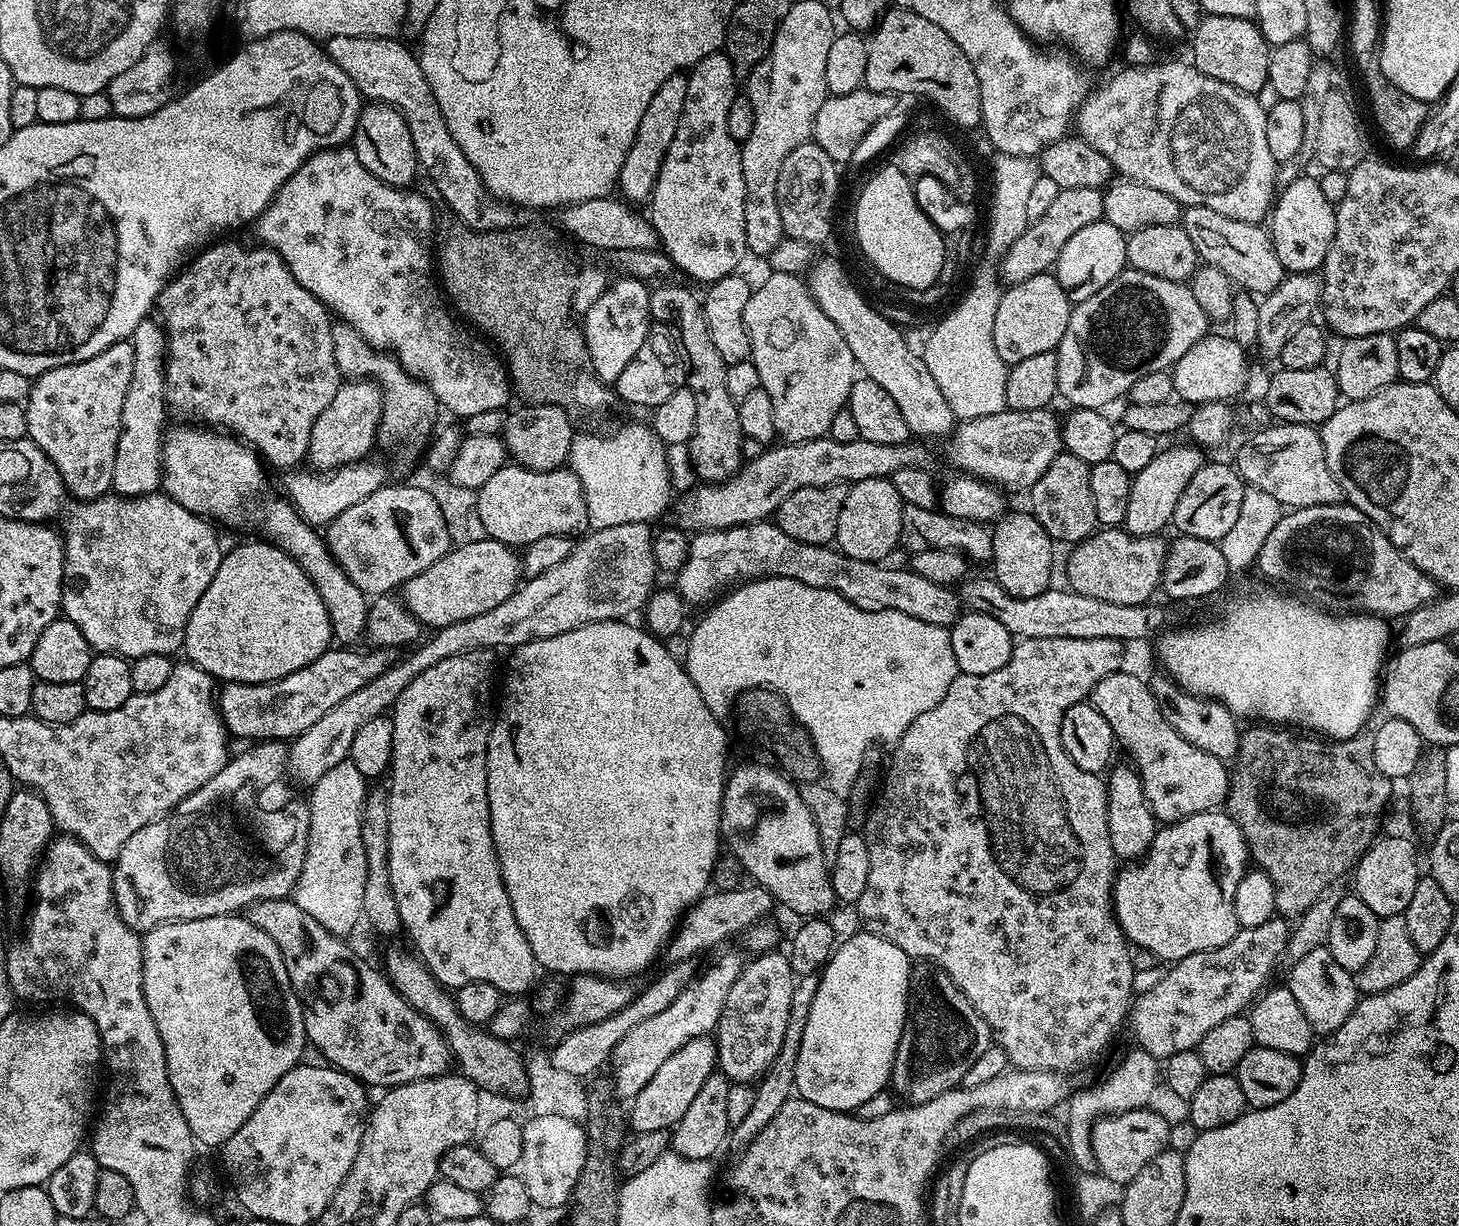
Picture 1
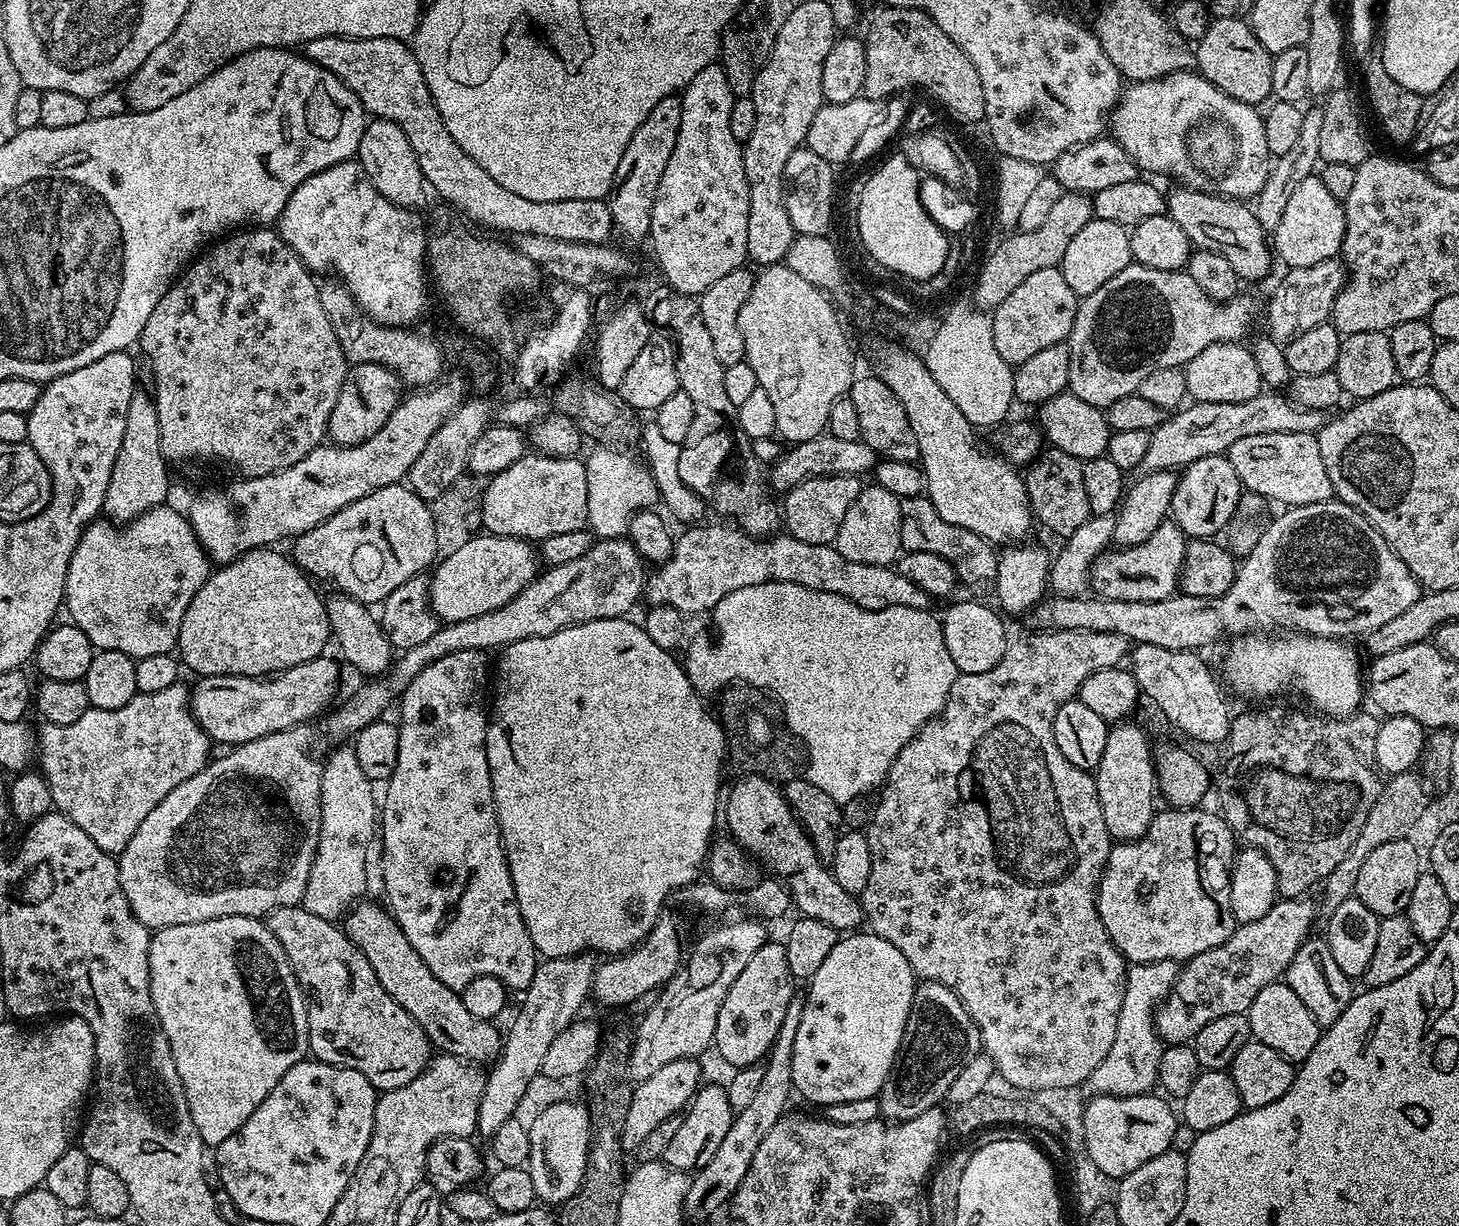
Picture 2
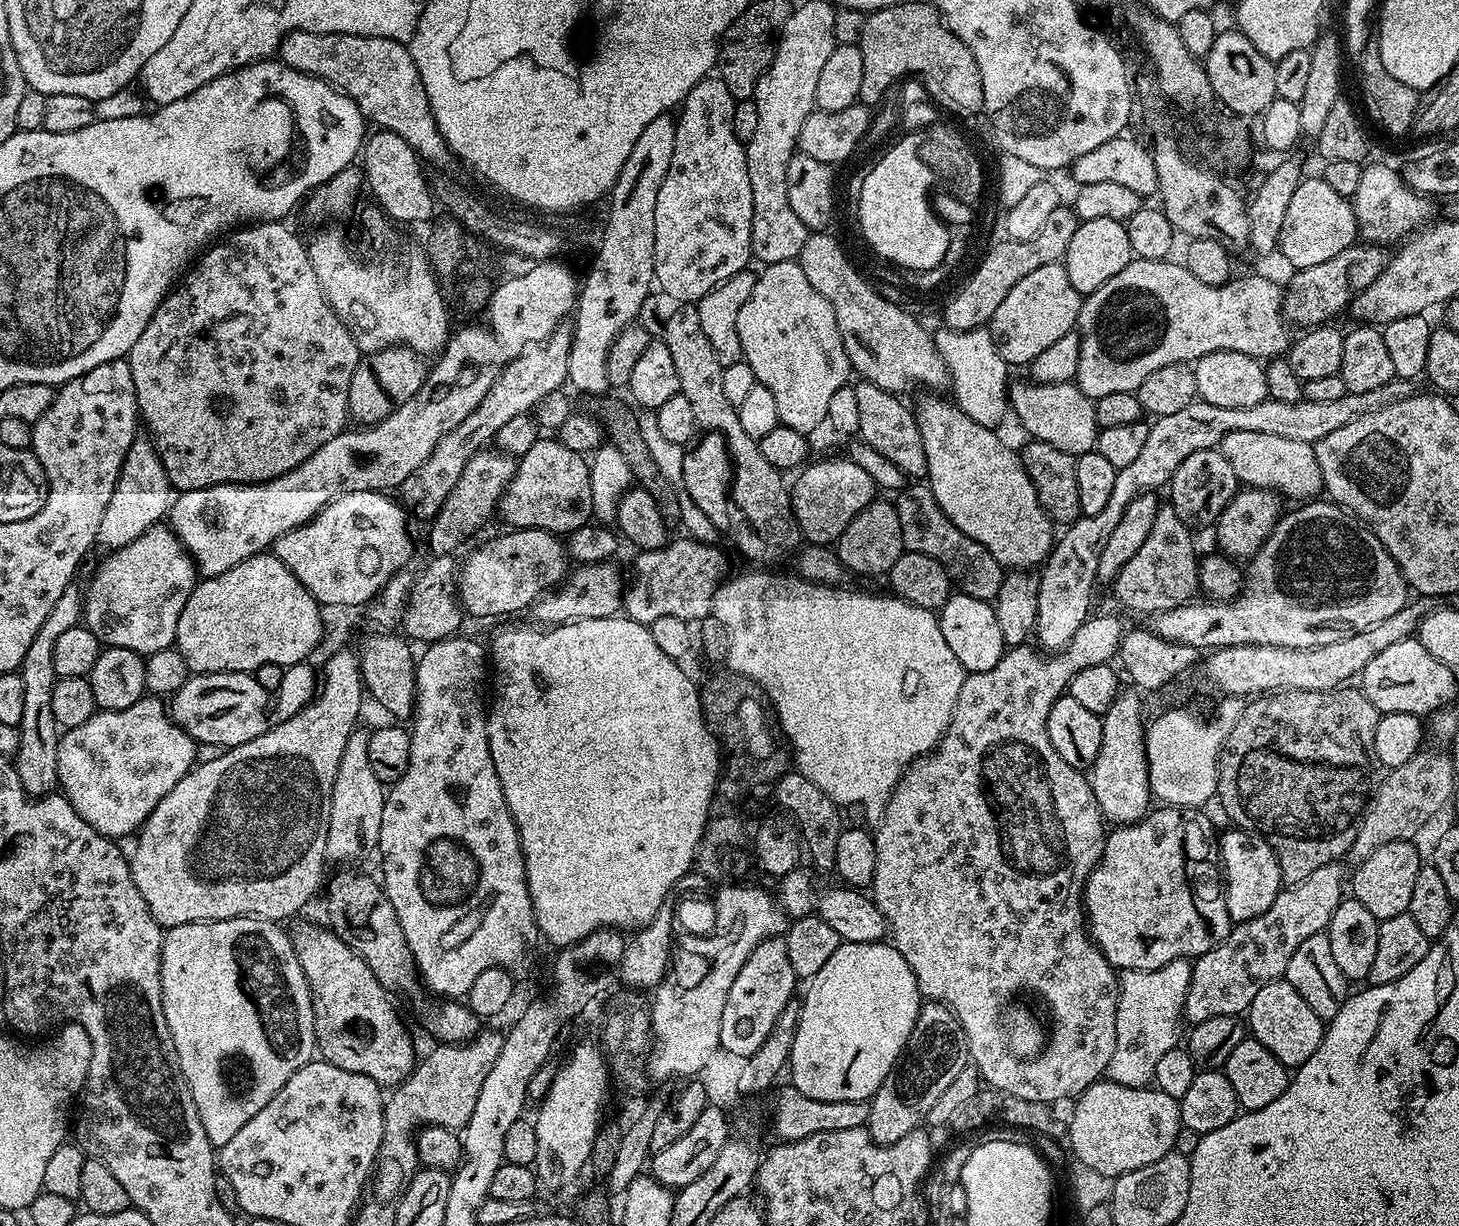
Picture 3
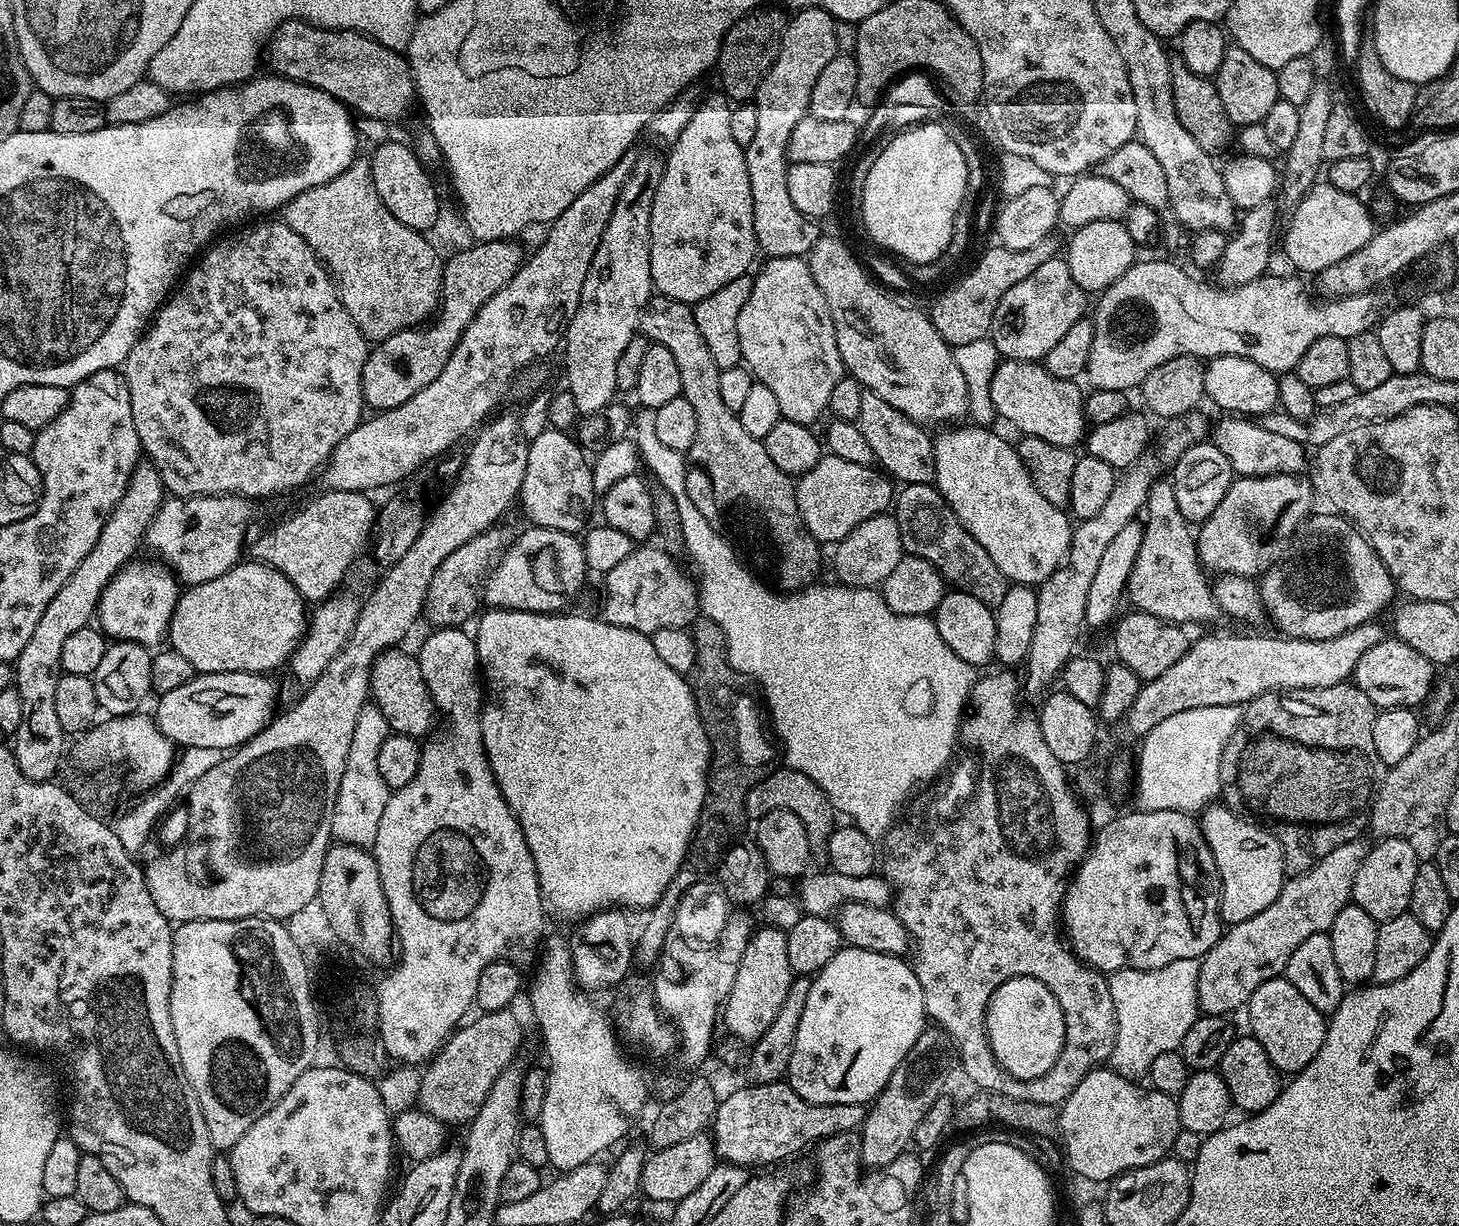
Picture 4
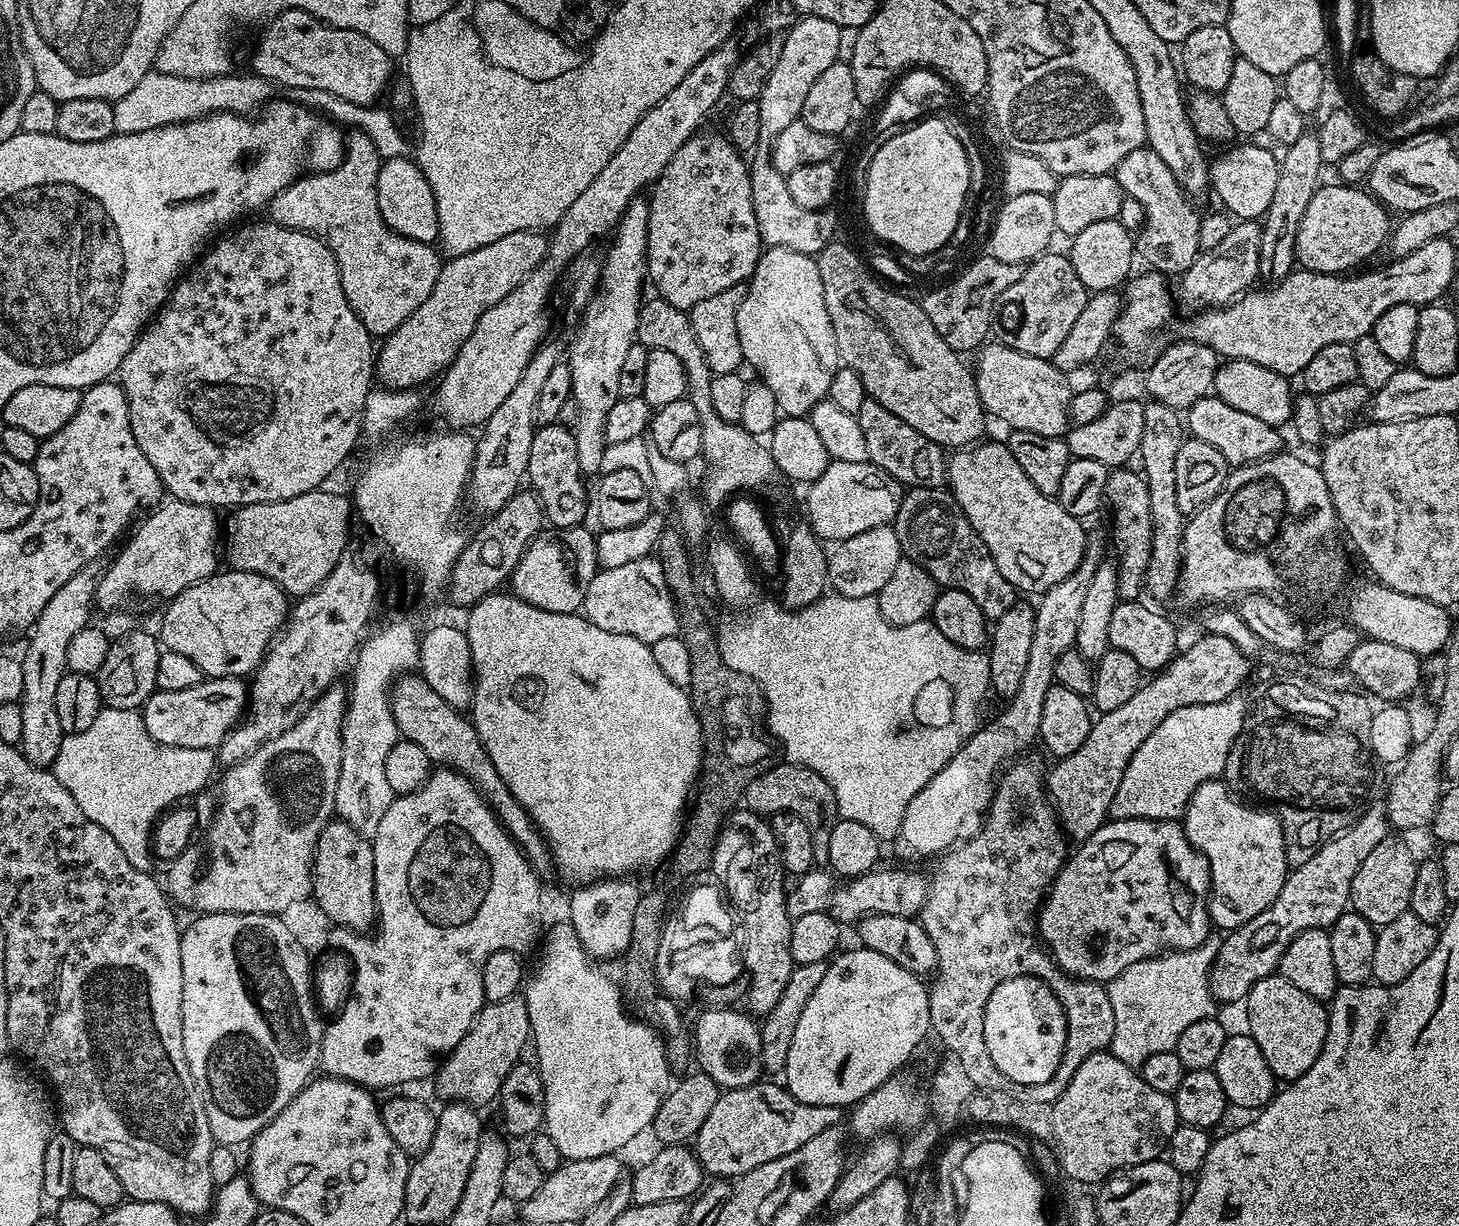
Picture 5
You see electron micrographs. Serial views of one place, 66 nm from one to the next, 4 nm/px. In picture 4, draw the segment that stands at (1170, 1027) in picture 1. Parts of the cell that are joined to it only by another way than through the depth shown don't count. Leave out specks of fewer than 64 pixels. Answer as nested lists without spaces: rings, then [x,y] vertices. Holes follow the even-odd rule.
[[[1357,838],[1330,850],[1310,870],[1285,879],[1282,890],[1262,914],[1231,925],[1220,941],[1200,960],[1198,1002],[1200,1012],[1210,1016],[1228,1016],[1235,1008],[1243,1009],[1262,982],[1277,979],[1290,962],[1290,954],[1310,938],[1310,934],[1328,932],[1338,910],[1352,899],[1354,874],[1366,858],[1367,843]]]

